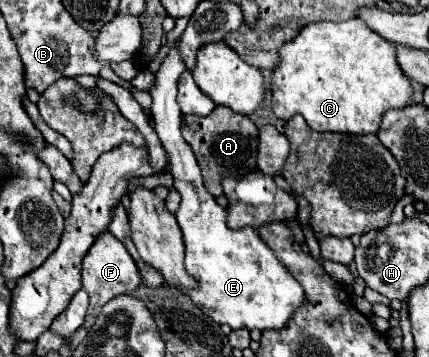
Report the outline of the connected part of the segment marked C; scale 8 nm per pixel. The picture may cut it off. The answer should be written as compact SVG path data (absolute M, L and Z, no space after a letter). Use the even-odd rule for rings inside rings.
M353 18L347 22L313 22L307 24L295 40L287 42L279 50L281 64L273 70L273 112L277 118L289 120L293 114L301 114L315 132L339 132L339 134L375 134L381 124L381 116L389 108L405 108L411 104L413 88L411 80L399 70L395 44L373 32L363 20Z

